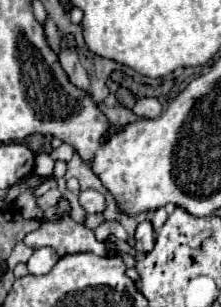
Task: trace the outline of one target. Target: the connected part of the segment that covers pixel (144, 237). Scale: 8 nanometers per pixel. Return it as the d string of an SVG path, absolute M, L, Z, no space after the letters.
M143 221L139 223L137 227L137 233L135 233L135 251L141 251L141 253L149 253L153 249L153 225L151 221Z

